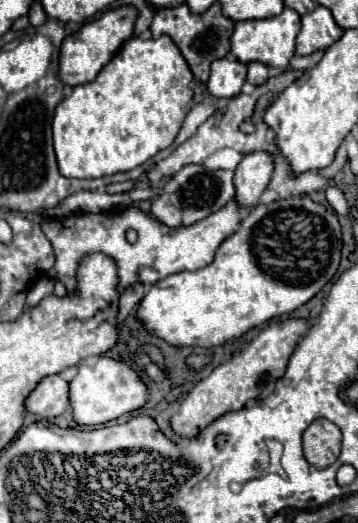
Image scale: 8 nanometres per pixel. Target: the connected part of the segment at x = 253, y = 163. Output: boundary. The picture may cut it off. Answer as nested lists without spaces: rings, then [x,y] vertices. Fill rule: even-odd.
[[[254,151],[244,155],[240,161],[234,185],[236,185],[236,201],[240,207],[254,207],[268,187],[274,171],[274,155],[268,151]]]

